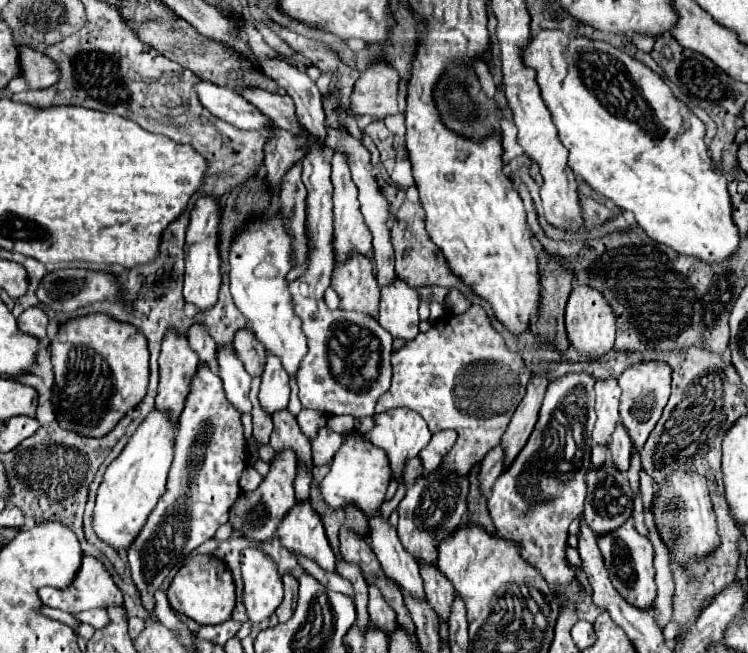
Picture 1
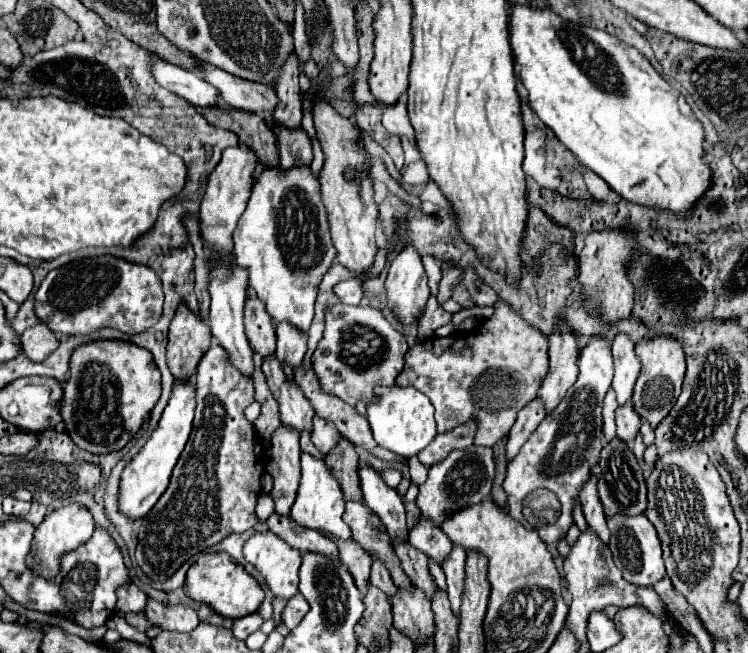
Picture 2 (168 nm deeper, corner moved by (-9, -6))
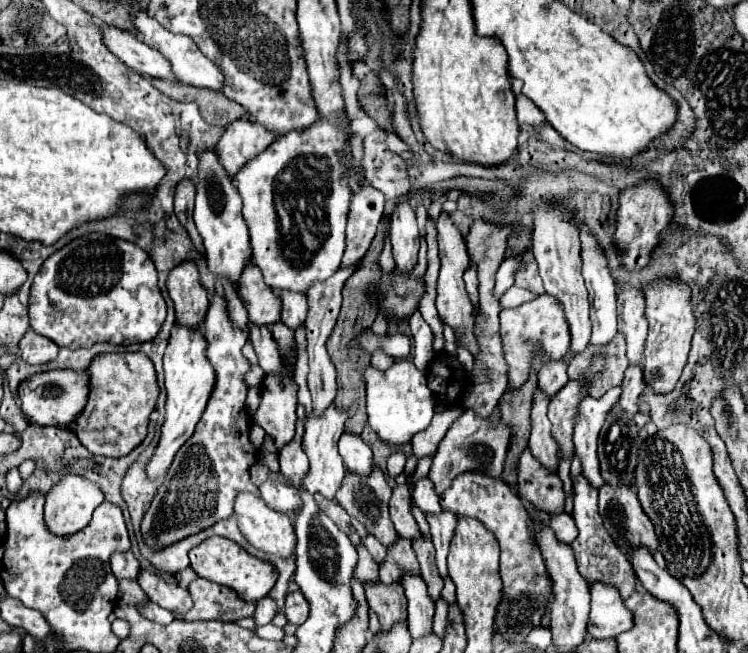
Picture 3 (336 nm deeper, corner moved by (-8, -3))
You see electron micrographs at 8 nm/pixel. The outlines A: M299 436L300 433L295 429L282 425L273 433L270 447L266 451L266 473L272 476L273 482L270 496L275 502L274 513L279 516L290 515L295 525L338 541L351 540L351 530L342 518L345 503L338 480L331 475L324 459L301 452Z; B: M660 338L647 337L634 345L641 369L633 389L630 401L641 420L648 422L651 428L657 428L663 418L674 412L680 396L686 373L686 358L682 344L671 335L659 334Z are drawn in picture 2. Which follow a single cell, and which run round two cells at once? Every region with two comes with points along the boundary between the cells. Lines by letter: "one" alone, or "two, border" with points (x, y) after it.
A: two, border (302, 453), (300, 455), (301, 473), (296, 496), (289, 510), (290, 514)
B: one

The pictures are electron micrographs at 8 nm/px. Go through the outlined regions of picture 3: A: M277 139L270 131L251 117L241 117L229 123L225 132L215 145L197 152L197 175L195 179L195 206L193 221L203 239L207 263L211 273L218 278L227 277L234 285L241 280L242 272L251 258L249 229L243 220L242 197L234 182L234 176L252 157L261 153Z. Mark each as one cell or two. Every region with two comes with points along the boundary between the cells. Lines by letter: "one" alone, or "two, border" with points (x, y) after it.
A: two, border (215, 148), (214, 151), (220, 164), (232, 177)

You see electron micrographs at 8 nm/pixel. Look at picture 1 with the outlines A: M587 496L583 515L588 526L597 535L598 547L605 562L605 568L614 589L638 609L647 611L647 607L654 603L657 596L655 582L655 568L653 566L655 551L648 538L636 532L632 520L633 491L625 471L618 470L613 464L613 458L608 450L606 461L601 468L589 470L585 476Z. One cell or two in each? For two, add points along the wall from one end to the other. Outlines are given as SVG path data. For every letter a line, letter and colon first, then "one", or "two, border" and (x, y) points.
A: two, border (631, 517), (628, 517), (619, 526), (597, 535)

